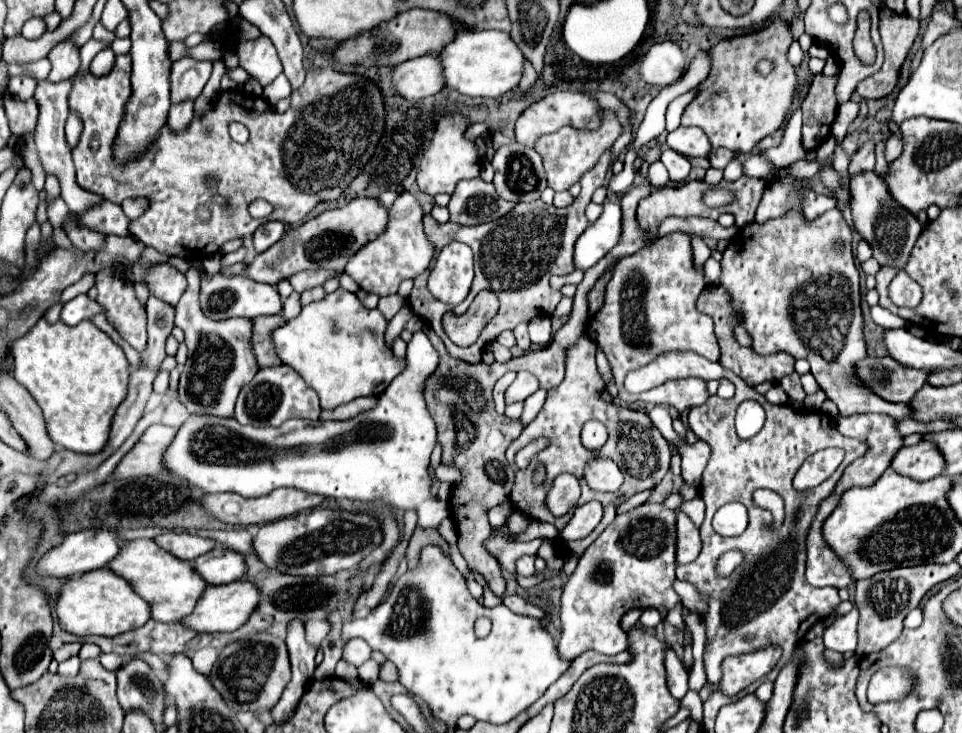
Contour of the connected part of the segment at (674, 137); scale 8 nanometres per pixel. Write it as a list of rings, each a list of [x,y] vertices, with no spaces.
[[[679,126],[675,132],[667,136],[667,146],[683,156],[707,156],[707,136],[703,136],[701,128]]]

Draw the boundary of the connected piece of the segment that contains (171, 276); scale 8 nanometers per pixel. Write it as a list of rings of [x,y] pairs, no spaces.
[[[133,264],[126,270],[126,275],[131,282],[145,282],[151,294],[171,306],[177,306],[187,288],[187,280],[183,280],[183,274],[167,264],[159,264],[151,272],[143,272],[140,266]]]

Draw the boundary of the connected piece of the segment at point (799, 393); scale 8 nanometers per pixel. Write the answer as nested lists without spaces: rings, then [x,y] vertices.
[[[793,372],[791,376],[785,376],[785,378],[781,380],[781,388],[787,392],[787,396],[789,396],[791,402],[799,402],[799,404],[805,402],[805,396],[807,396],[807,394],[805,394],[803,388],[801,388],[799,374],[797,374],[797,372]]]

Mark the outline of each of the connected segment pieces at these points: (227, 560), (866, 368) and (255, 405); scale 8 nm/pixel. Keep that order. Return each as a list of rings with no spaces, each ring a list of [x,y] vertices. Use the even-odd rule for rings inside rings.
[[[219,546],[195,558],[193,566],[209,584],[229,584],[241,580],[247,574],[245,556],[237,550]]]
[[[867,356],[865,360],[859,360],[855,366],[857,378],[873,390],[877,396],[881,396],[887,402],[909,402],[911,396],[927,382],[931,374],[939,372],[937,368],[933,370],[919,370],[919,368],[909,368],[893,360],[891,356],[883,358],[871,358]]]
[[[273,366],[261,368],[255,378],[239,392],[235,406],[235,420],[247,426],[279,426],[289,418],[319,418],[319,398],[317,392],[303,382],[303,378],[291,366]]]

